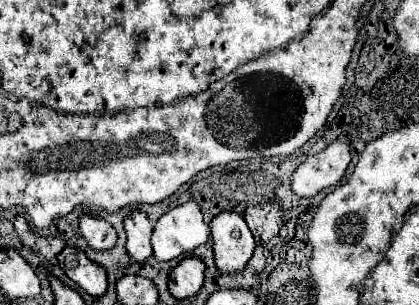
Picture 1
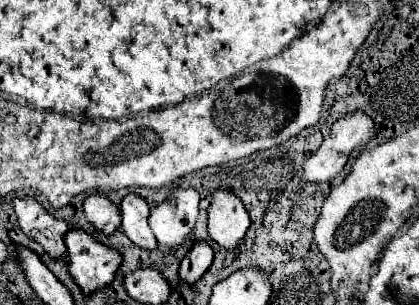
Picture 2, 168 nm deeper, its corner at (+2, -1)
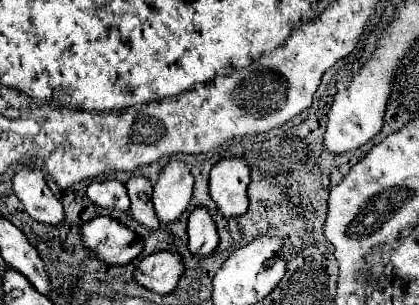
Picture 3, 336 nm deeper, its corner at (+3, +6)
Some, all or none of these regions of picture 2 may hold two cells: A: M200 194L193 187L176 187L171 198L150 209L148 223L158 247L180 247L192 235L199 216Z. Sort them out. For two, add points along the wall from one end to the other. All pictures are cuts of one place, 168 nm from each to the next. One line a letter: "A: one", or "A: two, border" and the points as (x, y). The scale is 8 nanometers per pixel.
A: one

